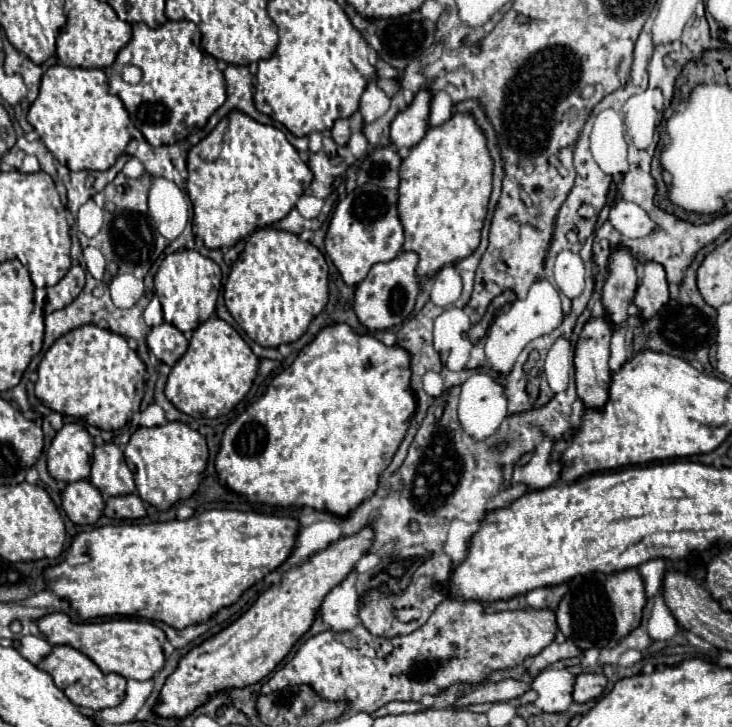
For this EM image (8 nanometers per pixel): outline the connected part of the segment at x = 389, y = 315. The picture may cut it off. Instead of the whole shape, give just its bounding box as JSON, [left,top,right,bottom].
[353,252,419,332]

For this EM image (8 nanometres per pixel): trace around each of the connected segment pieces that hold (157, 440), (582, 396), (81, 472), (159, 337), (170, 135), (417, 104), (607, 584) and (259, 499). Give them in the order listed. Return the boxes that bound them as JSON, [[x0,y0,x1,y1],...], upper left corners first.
[[125,422,207,510],[575,316,613,410],[47,422,93,482],[147,324,187,366],[109,20,225,144],[391,90,431,150],[557,568,645,650],[215,324,415,518]]

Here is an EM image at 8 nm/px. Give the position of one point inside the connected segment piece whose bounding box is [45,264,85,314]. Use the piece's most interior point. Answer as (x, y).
(65, 291)

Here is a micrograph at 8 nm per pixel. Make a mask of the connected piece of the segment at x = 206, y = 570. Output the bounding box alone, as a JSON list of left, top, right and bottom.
[45,510,299,630]

